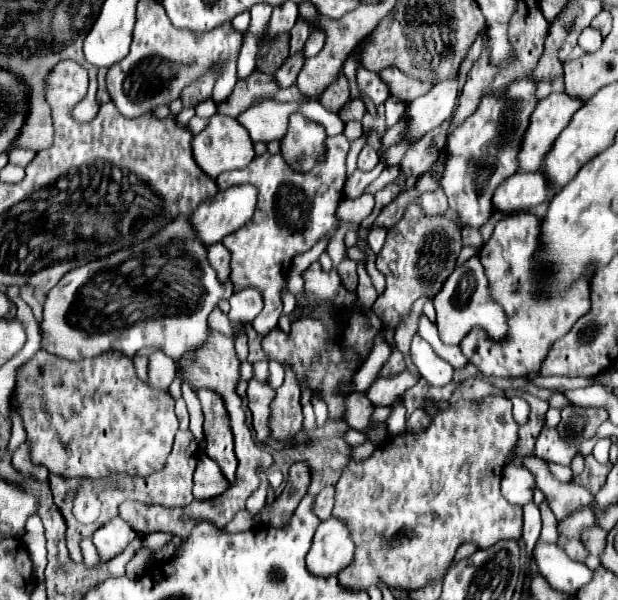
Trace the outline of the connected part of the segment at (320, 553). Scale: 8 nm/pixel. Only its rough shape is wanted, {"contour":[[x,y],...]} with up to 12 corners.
{"contour":[[336,516],[324,520],[306,556],[316,576],[352,564],[354,542]]}

